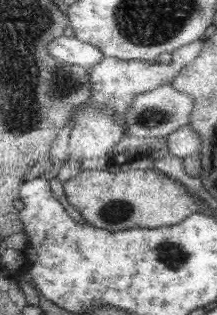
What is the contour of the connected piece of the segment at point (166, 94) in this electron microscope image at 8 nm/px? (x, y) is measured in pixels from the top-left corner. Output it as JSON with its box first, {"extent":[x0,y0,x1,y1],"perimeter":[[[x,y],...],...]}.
{"extent":[123,86,194,138],"perimeter":[[[160,86],[134,98],[134,103],[125,114],[123,125],[125,134],[138,138],[166,137],[167,134],[190,125],[190,113],[193,109],[194,99],[178,92],[172,86]]]}

